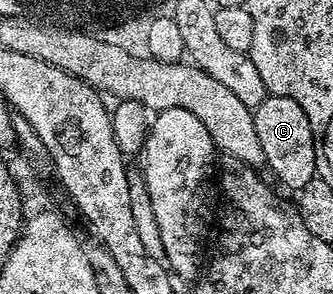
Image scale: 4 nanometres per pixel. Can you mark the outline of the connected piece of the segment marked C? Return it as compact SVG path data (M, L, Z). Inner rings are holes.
M270 95L253 110L253 118L255 135L259 135L259 147L263 147L267 169L277 176L279 184L286 185L290 191L307 187L307 183L317 176L317 164L315 139L311 135L311 123L307 123L307 115L303 115L303 107L299 107L295 99Z

